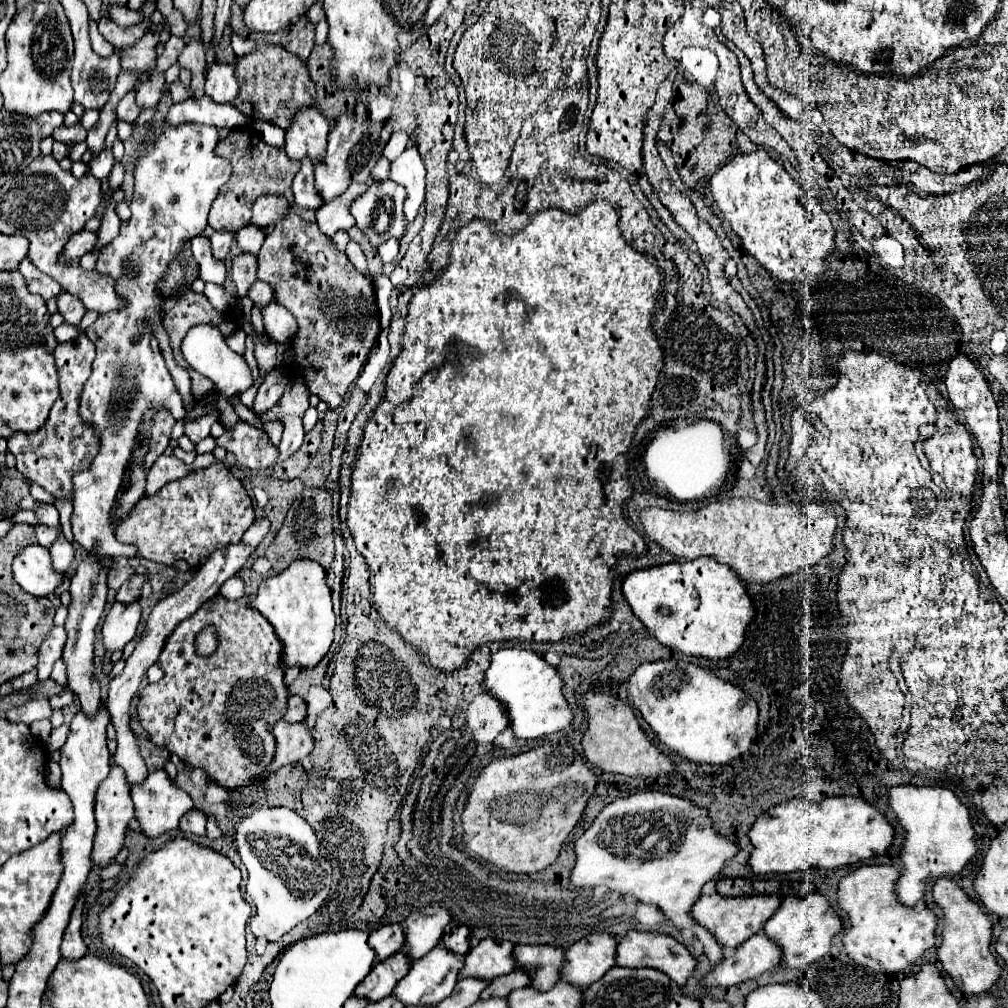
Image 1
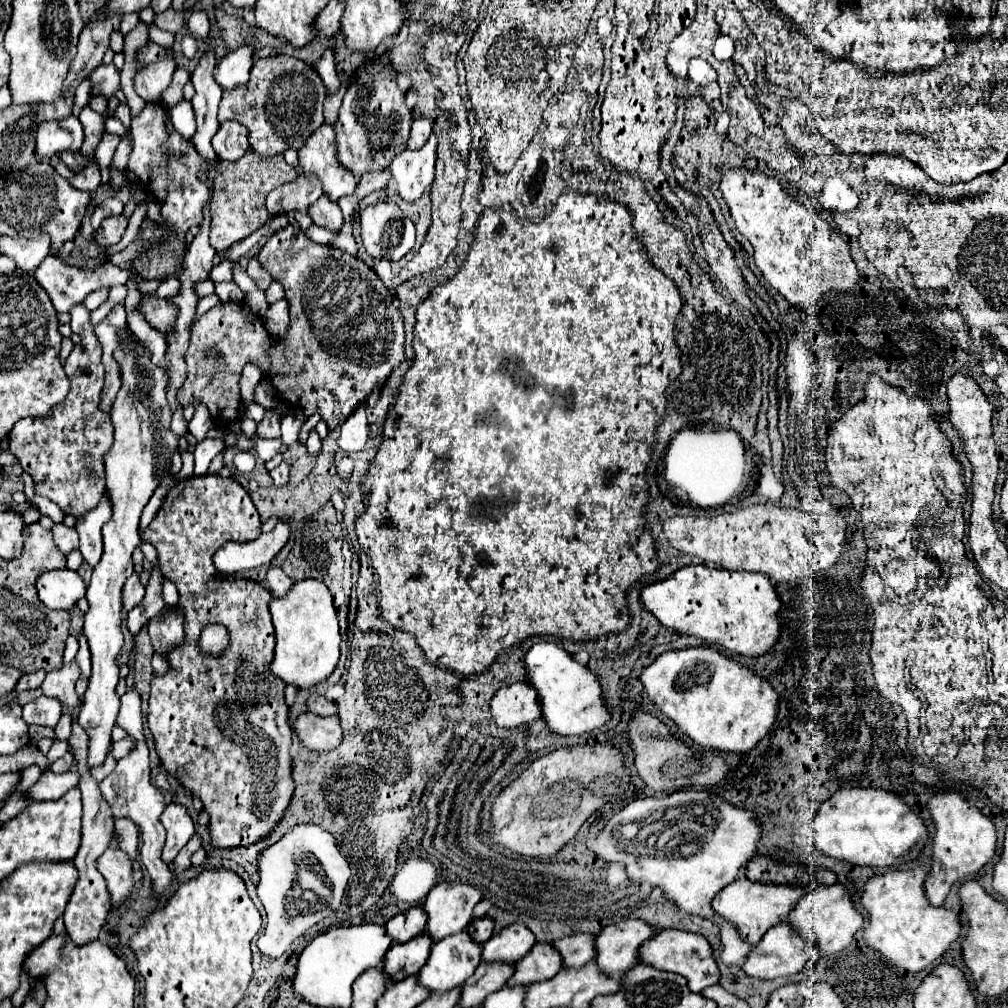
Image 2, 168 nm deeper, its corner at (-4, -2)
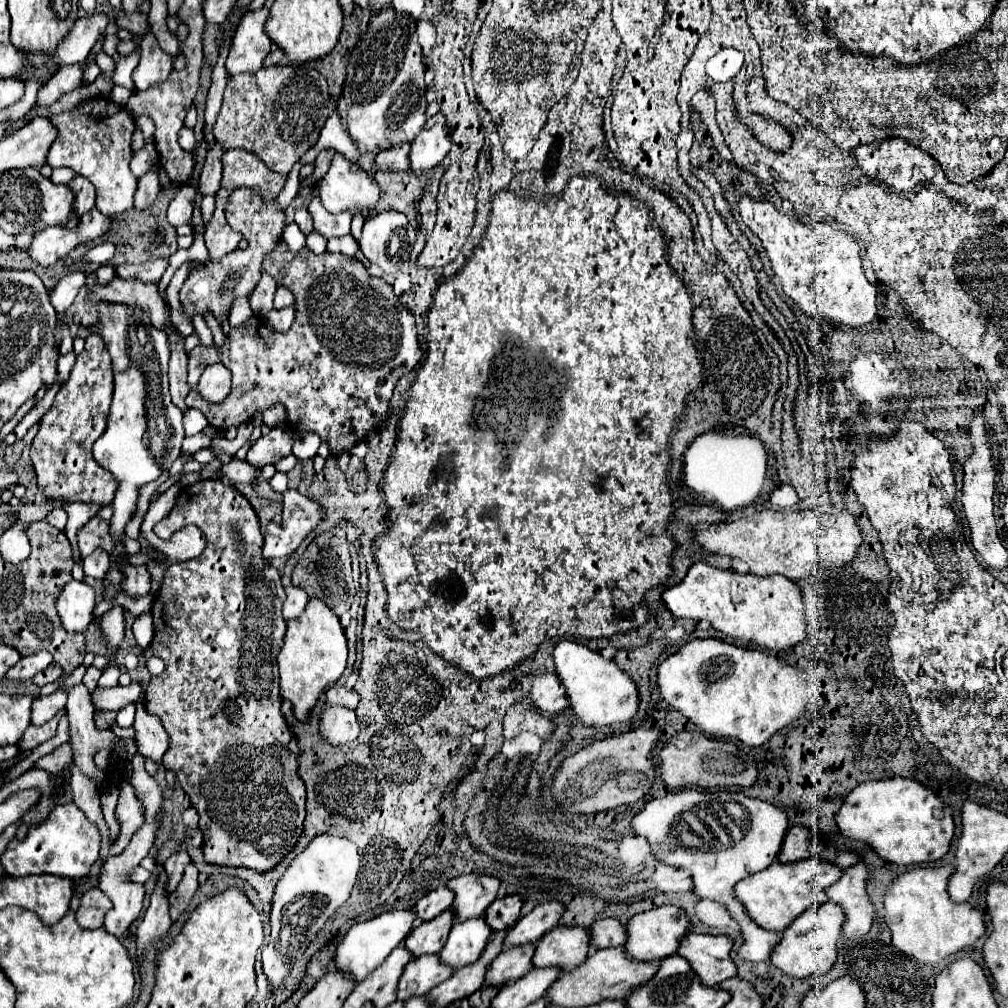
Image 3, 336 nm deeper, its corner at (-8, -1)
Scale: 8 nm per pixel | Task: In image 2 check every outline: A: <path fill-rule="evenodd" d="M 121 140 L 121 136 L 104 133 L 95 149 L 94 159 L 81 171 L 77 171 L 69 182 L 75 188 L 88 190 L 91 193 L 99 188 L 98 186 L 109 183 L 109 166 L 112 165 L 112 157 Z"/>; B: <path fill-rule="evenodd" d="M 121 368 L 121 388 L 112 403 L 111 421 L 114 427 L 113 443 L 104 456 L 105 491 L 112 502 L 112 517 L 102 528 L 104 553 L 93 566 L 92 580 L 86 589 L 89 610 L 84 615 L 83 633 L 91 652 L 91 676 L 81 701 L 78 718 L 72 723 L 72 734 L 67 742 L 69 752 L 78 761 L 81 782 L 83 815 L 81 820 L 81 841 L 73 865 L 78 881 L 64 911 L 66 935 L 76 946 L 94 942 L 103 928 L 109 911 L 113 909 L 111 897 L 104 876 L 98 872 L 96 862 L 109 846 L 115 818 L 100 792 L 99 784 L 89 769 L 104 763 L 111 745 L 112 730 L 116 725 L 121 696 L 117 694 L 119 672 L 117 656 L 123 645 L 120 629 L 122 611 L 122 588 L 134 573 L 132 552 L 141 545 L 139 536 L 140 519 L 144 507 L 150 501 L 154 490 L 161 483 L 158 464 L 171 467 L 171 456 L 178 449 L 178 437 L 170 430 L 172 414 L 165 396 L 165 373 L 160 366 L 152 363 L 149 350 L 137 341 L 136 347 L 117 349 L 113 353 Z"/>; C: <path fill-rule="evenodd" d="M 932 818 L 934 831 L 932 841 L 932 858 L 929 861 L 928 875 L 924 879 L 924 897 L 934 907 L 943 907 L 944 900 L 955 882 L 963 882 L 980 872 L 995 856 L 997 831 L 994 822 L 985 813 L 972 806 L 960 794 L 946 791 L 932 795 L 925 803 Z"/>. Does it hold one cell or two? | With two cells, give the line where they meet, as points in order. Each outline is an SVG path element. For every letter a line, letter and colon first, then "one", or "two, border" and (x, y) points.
A: two, border (94, 158), (99, 166), (99, 181), (101, 184)
B: two, border (75, 720), (87, 736), (85, 764), (88, 769)
C: one

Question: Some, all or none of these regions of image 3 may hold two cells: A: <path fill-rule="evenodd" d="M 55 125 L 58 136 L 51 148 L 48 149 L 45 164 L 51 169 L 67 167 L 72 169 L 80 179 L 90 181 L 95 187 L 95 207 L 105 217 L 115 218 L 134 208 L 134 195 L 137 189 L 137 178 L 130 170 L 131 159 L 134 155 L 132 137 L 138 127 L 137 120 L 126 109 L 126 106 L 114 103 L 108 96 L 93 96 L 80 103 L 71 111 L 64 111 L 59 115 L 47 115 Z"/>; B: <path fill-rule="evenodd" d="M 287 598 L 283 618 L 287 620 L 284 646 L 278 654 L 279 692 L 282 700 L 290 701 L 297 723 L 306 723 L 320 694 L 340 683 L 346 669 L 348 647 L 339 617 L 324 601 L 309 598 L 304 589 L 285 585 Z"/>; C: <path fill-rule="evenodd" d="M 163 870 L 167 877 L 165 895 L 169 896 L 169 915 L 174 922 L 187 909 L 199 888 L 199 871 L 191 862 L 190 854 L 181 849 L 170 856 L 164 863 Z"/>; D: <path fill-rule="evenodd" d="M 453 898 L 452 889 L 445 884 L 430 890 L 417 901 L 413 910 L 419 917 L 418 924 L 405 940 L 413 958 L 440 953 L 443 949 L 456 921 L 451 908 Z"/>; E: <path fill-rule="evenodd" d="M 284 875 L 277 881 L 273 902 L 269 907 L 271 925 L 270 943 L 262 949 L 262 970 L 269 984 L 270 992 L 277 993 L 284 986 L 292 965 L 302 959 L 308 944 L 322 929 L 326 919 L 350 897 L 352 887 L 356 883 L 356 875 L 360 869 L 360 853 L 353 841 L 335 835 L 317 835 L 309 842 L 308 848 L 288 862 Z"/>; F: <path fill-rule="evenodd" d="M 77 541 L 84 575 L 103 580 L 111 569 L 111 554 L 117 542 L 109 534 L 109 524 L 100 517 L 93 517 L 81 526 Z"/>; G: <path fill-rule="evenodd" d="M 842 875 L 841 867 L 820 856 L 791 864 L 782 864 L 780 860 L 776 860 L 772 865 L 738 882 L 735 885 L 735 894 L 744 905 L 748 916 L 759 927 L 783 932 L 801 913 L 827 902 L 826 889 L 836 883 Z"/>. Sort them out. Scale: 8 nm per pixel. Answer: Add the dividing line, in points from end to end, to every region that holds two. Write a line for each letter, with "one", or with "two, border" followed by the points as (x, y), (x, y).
A: one
B: two, border (309, 598), (304, 606), (304, 610), (295, 618), (287, 620)
C: two, border (191, 862), (184, 869), (177, 887), (169, 896)
D: two, border (450, 908), (448, 907), (429, 920), (418, 923)
E: one
F: two, border (110, 554), (102, 548), (96, 548), (83, 558)
G: one

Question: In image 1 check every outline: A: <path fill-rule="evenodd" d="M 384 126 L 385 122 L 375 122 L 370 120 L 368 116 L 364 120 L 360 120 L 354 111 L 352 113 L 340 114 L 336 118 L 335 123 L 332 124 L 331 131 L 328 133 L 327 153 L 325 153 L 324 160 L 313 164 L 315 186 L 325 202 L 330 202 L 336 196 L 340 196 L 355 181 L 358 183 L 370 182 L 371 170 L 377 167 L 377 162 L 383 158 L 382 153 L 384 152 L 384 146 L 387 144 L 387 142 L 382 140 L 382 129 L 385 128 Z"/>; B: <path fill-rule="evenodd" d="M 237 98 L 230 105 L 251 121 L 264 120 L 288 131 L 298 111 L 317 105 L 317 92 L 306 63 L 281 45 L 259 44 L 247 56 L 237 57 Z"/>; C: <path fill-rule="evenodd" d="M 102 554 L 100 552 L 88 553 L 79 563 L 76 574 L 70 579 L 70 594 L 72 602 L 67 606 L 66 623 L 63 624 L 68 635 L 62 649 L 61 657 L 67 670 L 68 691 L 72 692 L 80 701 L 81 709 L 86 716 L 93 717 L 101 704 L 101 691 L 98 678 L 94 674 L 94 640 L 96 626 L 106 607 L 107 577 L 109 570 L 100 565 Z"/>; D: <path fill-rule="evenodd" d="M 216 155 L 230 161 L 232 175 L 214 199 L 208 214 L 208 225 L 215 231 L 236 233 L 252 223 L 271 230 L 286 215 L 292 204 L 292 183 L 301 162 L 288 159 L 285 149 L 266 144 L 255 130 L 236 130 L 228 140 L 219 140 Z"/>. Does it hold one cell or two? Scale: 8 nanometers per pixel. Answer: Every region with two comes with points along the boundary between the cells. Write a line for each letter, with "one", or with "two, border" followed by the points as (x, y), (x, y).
A: one
B: one
C: one
D: two, border (291, 198), (285, 195), (260, 195), (251, 206), (251, 222)

